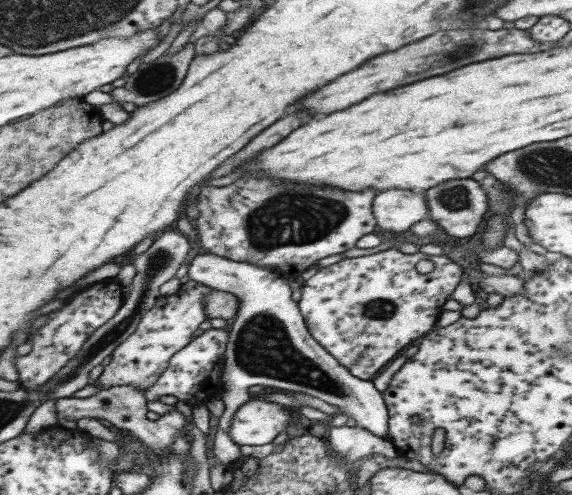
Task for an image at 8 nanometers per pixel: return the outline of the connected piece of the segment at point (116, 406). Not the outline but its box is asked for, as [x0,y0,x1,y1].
[55,385,187,458]

